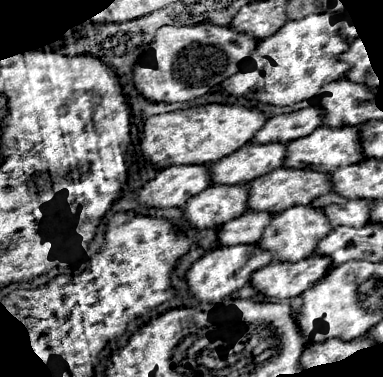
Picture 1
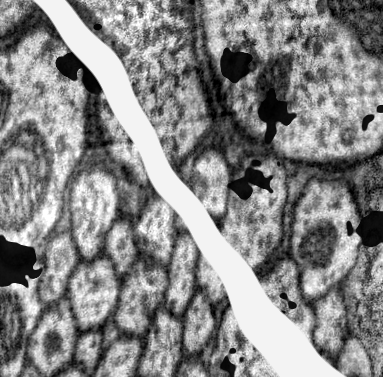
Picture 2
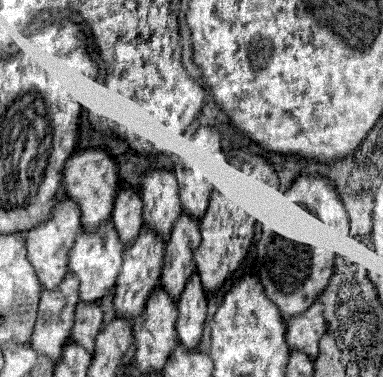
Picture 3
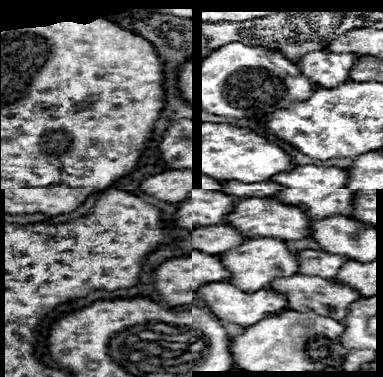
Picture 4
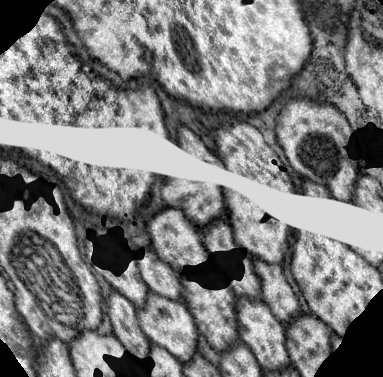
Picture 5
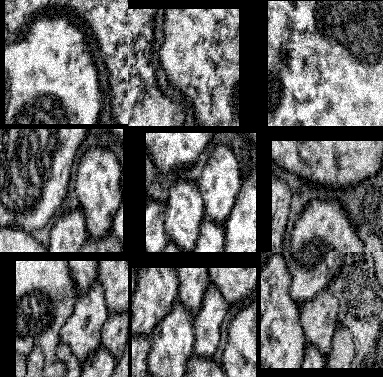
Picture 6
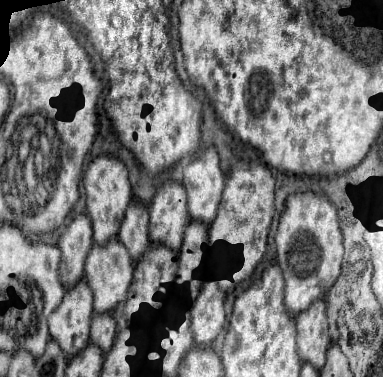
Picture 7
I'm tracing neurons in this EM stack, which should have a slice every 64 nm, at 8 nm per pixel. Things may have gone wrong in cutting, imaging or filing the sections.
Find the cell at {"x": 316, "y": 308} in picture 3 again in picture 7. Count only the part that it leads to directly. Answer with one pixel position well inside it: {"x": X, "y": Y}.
{"x": 313, "y": 340}

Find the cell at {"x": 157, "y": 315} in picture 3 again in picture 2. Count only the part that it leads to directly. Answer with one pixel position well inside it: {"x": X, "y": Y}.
{"x": 163, "y": 347}

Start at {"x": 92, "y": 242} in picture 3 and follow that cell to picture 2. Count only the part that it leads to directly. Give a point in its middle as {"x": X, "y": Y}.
{"x": 94, "y": 286}

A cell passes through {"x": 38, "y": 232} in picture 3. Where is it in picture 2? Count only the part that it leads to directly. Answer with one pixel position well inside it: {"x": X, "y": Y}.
{"x": 61, "y": 255}

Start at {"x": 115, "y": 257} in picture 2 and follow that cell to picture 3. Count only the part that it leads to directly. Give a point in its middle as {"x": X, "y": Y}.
{"x": 127, "y": 216}

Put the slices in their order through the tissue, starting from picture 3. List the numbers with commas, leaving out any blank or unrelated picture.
3, 4, 1, 6, 5, 7, 2

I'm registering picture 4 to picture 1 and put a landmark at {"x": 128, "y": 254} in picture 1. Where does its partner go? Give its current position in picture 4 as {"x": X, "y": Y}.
{"x": 112, "y": 227}

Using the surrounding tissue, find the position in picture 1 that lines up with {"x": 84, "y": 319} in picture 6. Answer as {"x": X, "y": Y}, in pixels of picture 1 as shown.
{"x": 354, "y": 245}

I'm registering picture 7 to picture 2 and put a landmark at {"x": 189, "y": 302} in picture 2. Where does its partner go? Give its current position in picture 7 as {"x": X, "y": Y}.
{"x": 199, "y": 293}

